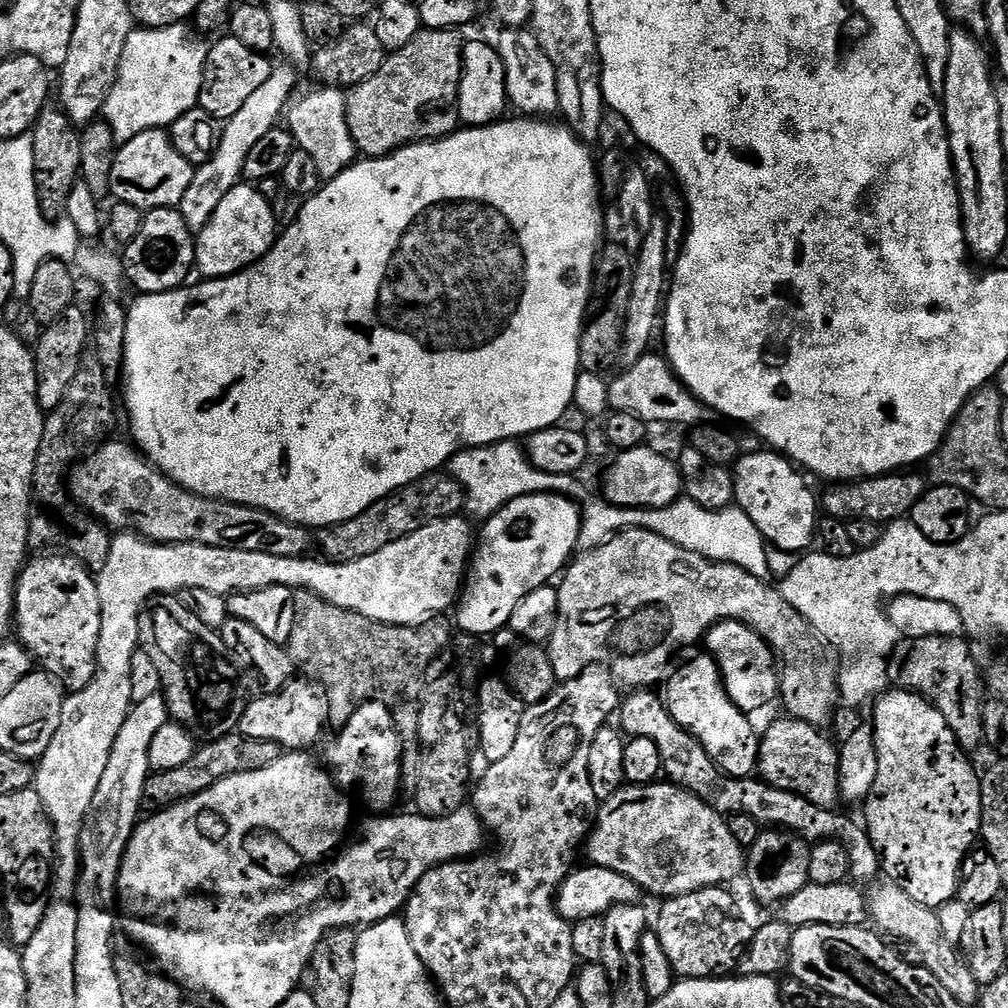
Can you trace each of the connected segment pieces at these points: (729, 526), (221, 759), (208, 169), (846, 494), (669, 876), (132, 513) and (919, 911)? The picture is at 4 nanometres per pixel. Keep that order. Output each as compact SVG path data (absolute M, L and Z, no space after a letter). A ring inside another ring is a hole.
M511 440L456 453L450 461L450 474L464 487L467 511L481 518L493 516L499 508L520 496L550 492L579 502L581 549L591 550L602 546L611 536L625 528L645 528L666 538L666 542L674 542L674 546L682 546L682 550L690 550L694 554L702 554L707 560L715 560L717 565L732 564L733 569L746 570L759 580L768 580L770 576L766 562L769 545L754 522L737 506L720 508L715 512L687 498L661 508L618 508L603 498L595 500L592 496L583 501L584 488L576 481L575 475L559 476L538 470L528 461L527 451Z
M236 730L217 735L215 738L201 743L197 747L196 753L190 758L190 762L184 763L183 766L177 766L174 770L152 772L144 787L143 807L148 810L169 808L194 794L202 794L202 790L210 790L210 786L222 782L222 778L230 778L234 774L243 772L262 770L266 766L270 766L270 762L274 762L280 755L282 755L282 749L279 744L266 742L262 738L241 736Z
M280 62L273 67L270 78L250 94L250 99L223 125L220 133L220 142L214 154L205 164L195 169L192 181L186 194L182 194L182 202L178 205L182 218L186 218L186 226L192 233L199 234L210 222L214 210L218 210L222 198L230 194L230 190L241 183L246 166L246 157L250 149L257 144L270 130L281 123L290 101L293 99L292 90L296 86L297 69L291 63ZM296 71L296 72L295 72ZM292 96L292 97L291 97ZM289 99L289 100L288 100Z
M916 470L889 472L887 476L868 476L865 480L836 482L822 492L822 508L829 517L847 522L850 520L869 520L887 526L894 520L905 519L911 513L914 502L922 498L926 483Z
M657 782L654 784L642 784L639 786L625 786L599 805L598 815L594 821L594 827L586 841L586 849L588 848L588 856L593 865L606 870L614 870L618 874L622 874L626 878L630 878L636 883L636 887L645 893L653 892L659 898L671 898L673 896L681 896L682 894L690 894L697 892L699 888L714 888L723 885L724 880L732 880L736 875L743 873L746 868L746 848L738 842L738 838L734 838L734 834L730 834L730 826L727 819L721 813L711 808L705 800L699 800L687 787L675 788L672 784L664 784L665 782Z
M105 439L99 447L73 464L66 481L73 501L105 528L120 534L135 534L153 544L237 548L260 558L303 557L307 553L304 551L313 547L313 533L303 524L291 524L289 520L260 508L199 496L174 483L131 443L123 444L112 439Z
M895 882L880 883L873 883L866 892L871 923L889 937L915 942L922 954L923 967L928 968L930 974L934 974L934 978L938 978L938 982L942 982L942 986L954 994L954 998L958 998L960 1005L975 1005L982 995L982 986L974 978L967 959L958 951L957 945L951 944L946 934L942 934L942 922L938 922L936 909L922 906L922 902L914 902L914 898L910 898L910 894L906 894L906 890L902 890Z

